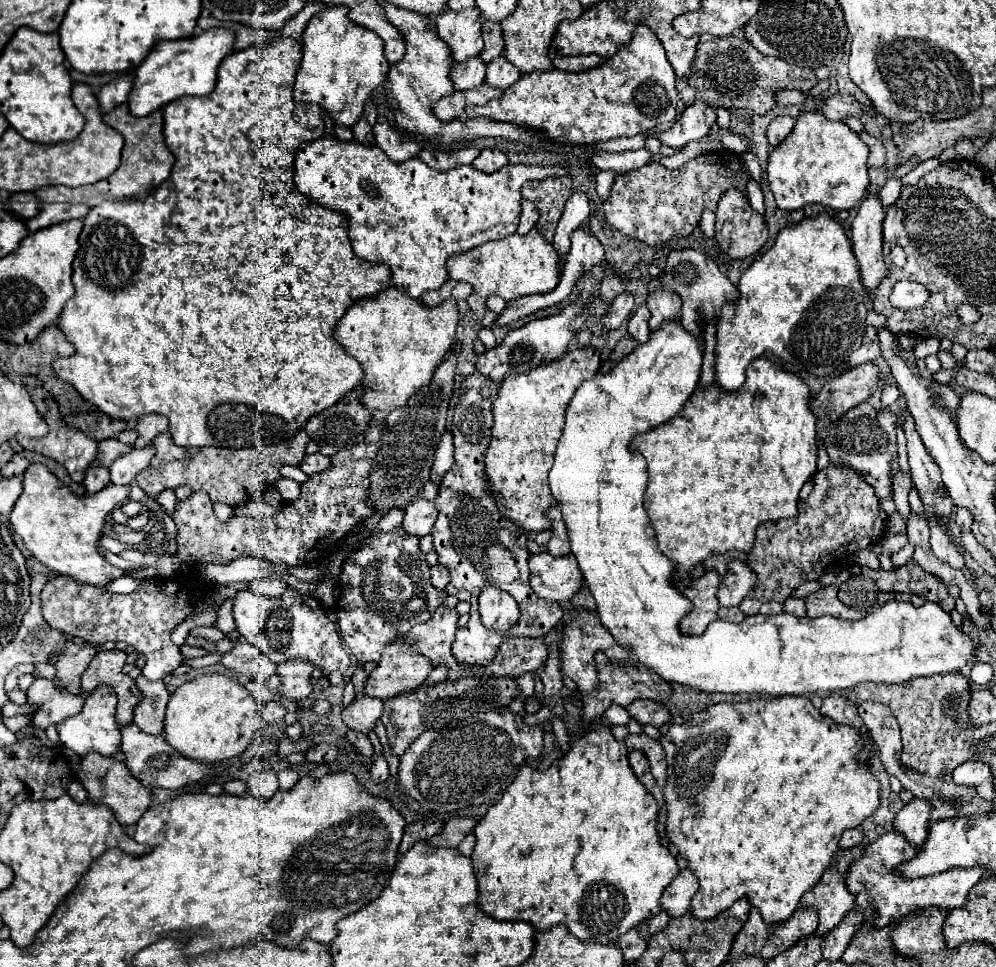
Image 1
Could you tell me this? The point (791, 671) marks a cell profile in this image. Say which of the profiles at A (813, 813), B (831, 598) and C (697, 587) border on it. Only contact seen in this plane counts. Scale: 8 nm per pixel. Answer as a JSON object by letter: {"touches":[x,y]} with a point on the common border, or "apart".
{"A":{"touches":[791,694]},"B":{"touches":[837,617]},"C":{"touches":[687,615]}}

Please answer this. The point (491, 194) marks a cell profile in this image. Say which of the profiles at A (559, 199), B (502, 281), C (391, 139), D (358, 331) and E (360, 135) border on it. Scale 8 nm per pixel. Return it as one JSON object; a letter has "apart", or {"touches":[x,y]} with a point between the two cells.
{"A":{"touches":[539,179]},"B":{"touches":[474,247]},"C":{"touches":[391,159]},"D":{"touches":[405,291]},"E":{"touches":[362,143]}}

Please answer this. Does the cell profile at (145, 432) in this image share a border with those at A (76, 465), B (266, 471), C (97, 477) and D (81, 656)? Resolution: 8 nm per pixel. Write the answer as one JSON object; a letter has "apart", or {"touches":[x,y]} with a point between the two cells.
{"A":"apart","B":{"touches":[159,434]},"C":"apart","D":"apart"}

